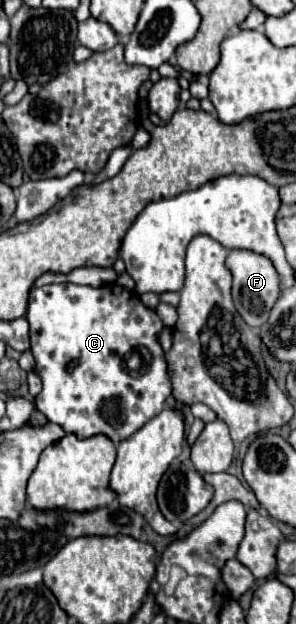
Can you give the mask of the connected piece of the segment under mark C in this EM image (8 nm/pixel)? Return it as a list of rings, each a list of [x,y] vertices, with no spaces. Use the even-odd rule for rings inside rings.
[[[73,282],[31,288],[25,318],[31,326],[31,352],[35,356],[35,372],[43,382],[39,396],[35,396],[35,408],[45,414],[49,422],[59,424],[65,432],[75,434],[77,438],[103,434],[113,444],[119,444],[131,438],[145,422],[149,422],[149,418],[157,416],[165,408],[165,402],[173,392],[173,384],[169,382],[169,362],[165,362],[165,352],[159,342],[163,322],[157,312],[143,306],[133,290],[127,290],[117,282],[99,288],[79,286]],[[133,348],[145,348],[151,356],[149,366],[139,376],[131,376],[125,370],[125,356]],[[73,358],[79,360],[79,366],[69,374],[65,366]]]

